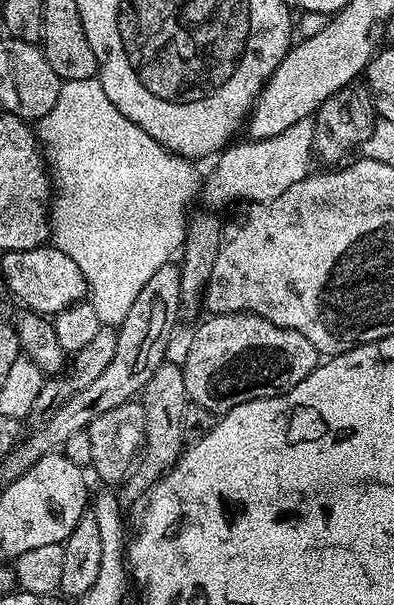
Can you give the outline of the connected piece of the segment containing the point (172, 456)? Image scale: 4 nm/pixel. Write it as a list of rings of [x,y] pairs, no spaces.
[[[163,362],[148,378],[148,386],[140,394],[140,403],[144,410],[146,419],[146,442],[137,457],[136,467],[128,477],[128,484],[131,484],[136,491],[145,493],[154,487],[163,475],[173,468],[174,463],[184,451],[187,443],[184,438],[184,410],[188,403],[186,387],[184,386],[184,374],[181,363]]]

